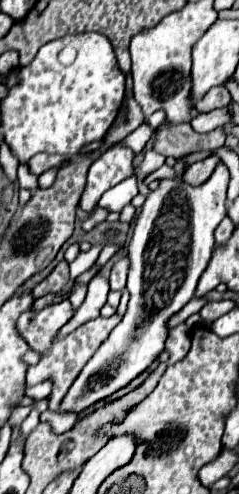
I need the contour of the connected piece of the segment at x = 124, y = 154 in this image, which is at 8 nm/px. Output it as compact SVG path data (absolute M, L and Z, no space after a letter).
M122 144L108 148L88 170L88 180L86 180L84 194L80 198L80 208L84 212L92 212L100 196L108 188L130 178L132 160L134 160L134 152L130 148L122 148Z

